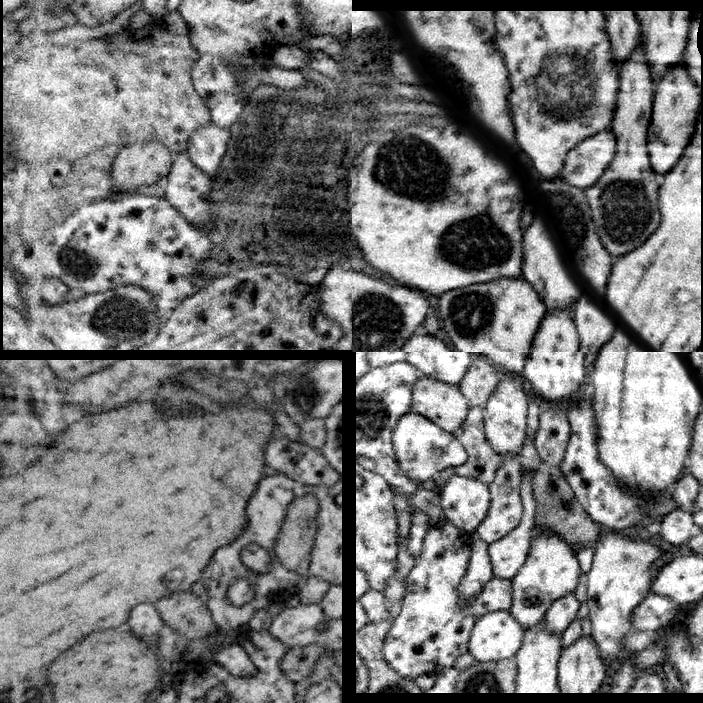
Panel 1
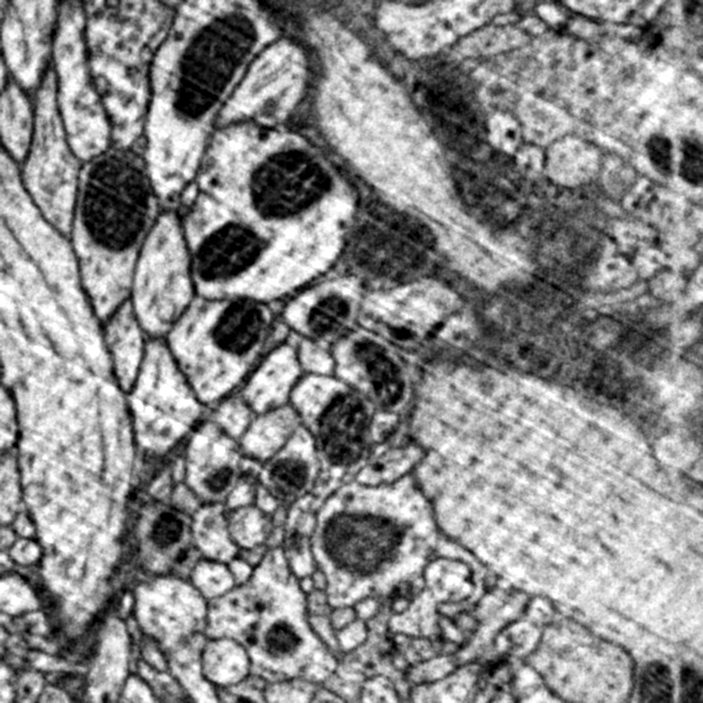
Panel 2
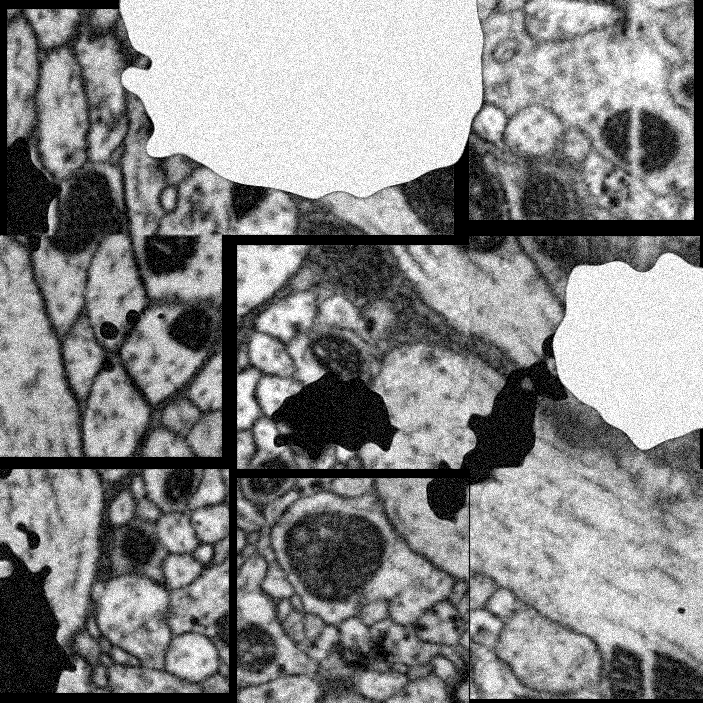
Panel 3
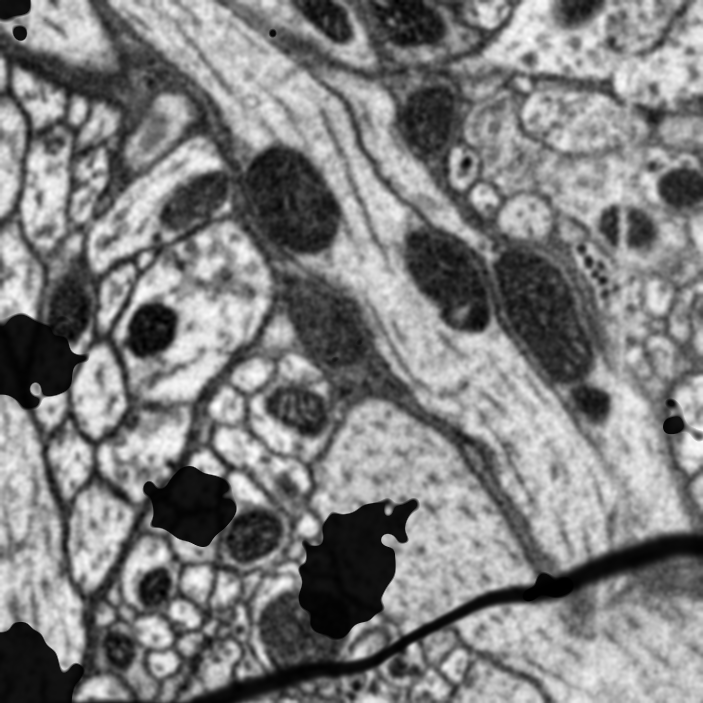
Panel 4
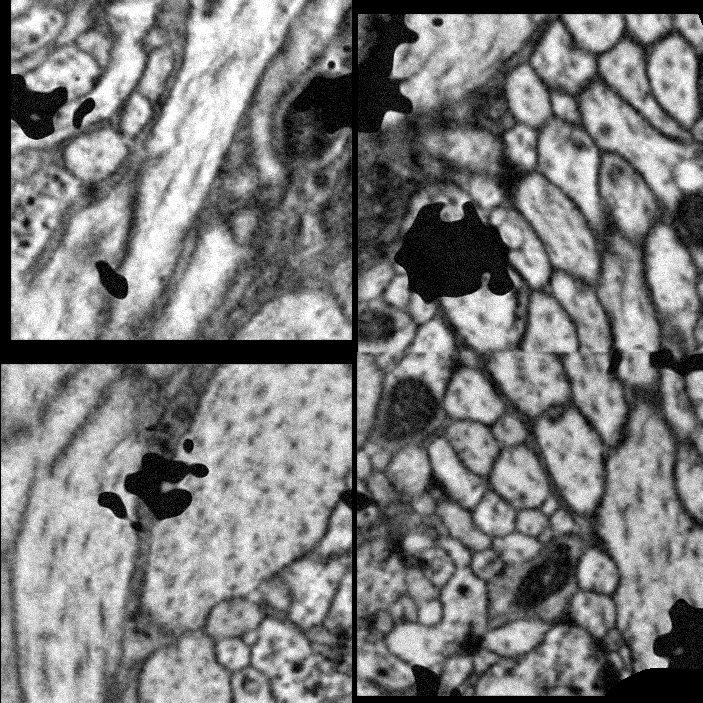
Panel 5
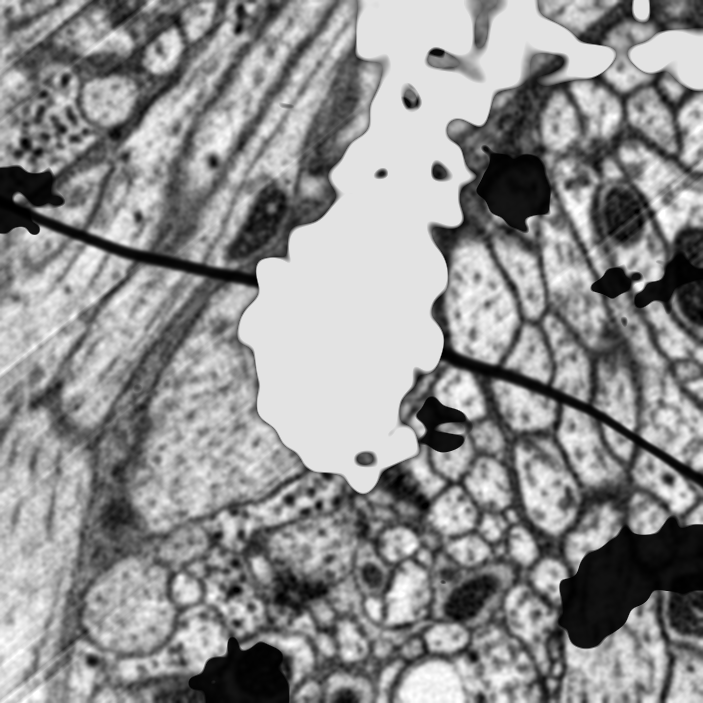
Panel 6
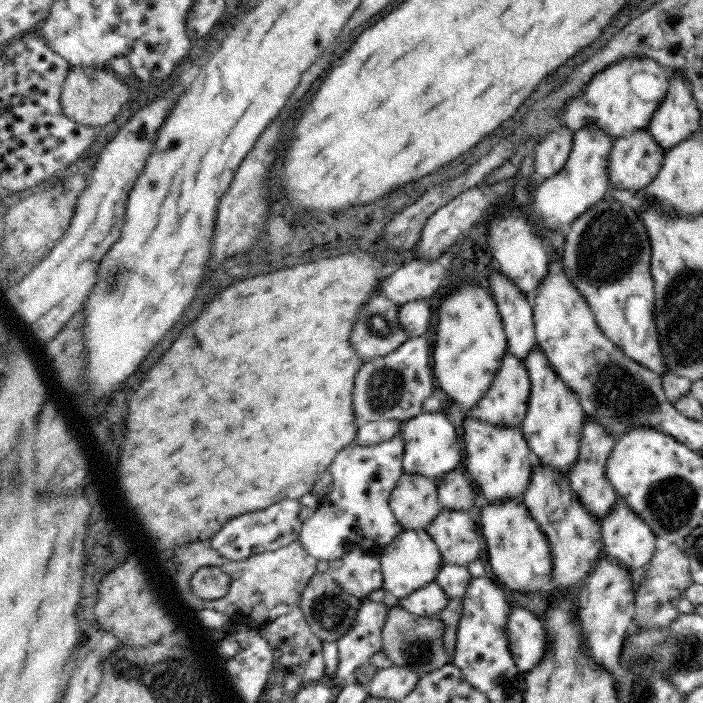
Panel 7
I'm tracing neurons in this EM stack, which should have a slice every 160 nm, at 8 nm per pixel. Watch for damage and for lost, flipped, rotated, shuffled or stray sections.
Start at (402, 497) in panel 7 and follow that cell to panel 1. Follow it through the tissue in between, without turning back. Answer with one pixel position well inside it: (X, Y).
(445, 405)

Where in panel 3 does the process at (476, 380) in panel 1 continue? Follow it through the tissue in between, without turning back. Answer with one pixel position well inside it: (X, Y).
(179, 416)

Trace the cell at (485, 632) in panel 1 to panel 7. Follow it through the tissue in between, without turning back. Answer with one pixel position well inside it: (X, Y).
(392, 683)

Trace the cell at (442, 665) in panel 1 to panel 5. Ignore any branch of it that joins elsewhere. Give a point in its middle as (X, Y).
(466, 599)

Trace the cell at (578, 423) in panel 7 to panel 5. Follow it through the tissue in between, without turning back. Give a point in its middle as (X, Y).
(581, 301)

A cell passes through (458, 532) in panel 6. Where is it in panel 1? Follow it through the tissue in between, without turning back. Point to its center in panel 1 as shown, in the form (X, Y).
(465, 502)

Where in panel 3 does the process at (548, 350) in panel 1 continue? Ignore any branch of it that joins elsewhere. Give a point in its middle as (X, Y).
(116, 415)

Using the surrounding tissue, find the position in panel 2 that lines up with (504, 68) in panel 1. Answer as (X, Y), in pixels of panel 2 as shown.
(170, 36)

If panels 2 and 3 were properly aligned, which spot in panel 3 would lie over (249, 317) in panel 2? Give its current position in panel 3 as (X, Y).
(205, 306)

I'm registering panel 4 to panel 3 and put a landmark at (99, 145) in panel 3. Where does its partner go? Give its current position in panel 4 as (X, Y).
(73, 198)

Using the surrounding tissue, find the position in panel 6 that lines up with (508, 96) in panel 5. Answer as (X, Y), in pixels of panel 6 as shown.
(533, 96)

